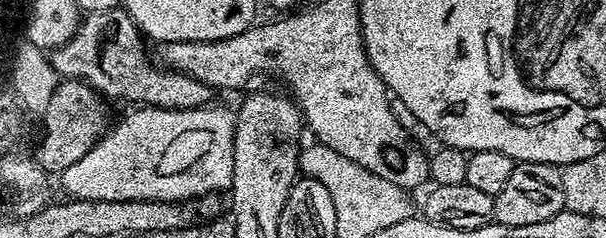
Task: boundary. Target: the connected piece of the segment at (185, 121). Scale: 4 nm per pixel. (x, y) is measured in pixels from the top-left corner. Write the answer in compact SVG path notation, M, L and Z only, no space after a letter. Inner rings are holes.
M213 104L205 105L203 108L195 108L190 110L162 110L158 106L141 105L133 114L128 114L120 123L113 125L111 129L105 133L103 138L98 139L92 145L90 150L86 152L80 160L74 160L74 164L70 164L59 175L60 182L64 185L64 190L69 199L88 198L91 202L133 202L134 200L150 200L151 202L183 202L198 198L202 194L215 194L224 192L231 187L232 177L234 176L234 132L235 125L231 121L224 119L224 114L218 107Z

